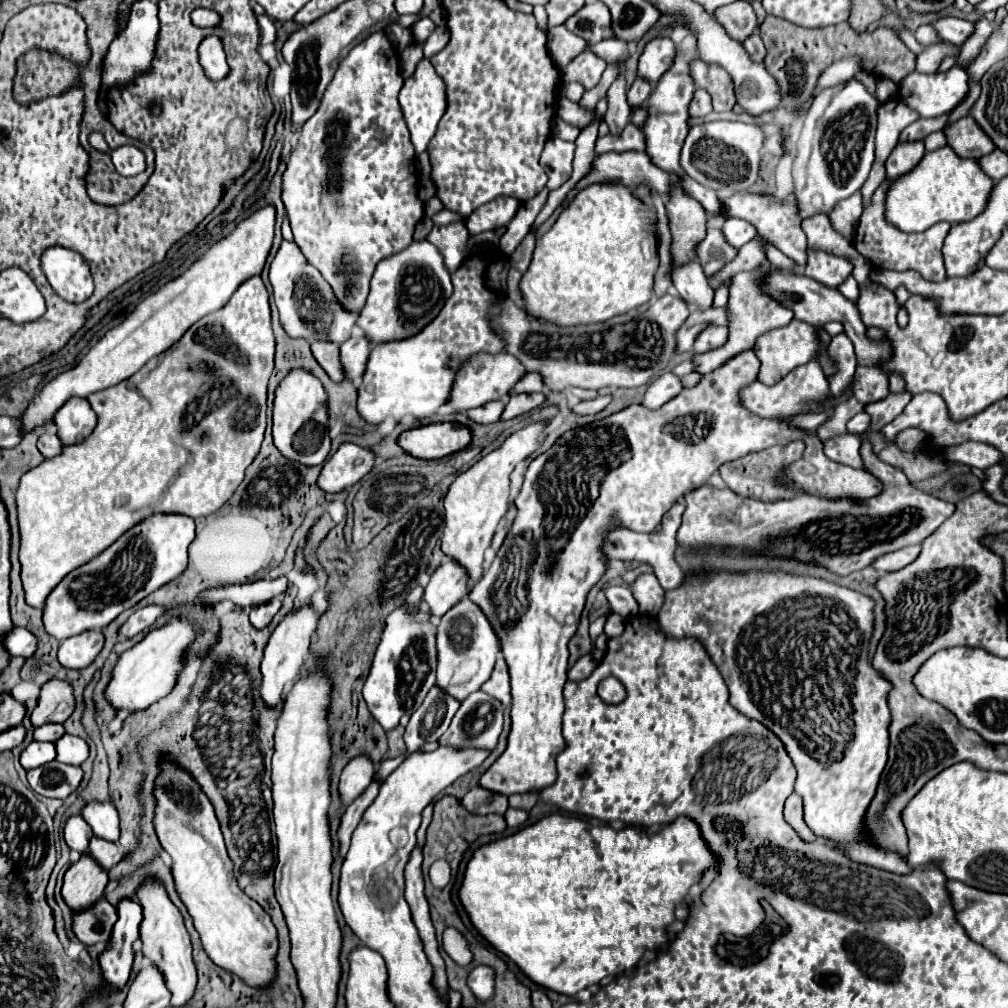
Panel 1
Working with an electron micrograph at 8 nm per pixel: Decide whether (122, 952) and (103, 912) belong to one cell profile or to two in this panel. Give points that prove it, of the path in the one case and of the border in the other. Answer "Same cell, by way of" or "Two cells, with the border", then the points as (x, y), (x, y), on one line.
Two cells, with the border (107, 944), (109, 938), (111, 937), (112, 929), (116, 924), (116, 907)

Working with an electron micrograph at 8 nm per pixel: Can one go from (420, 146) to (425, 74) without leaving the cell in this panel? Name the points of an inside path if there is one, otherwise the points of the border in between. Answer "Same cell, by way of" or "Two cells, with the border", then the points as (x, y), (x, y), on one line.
Same cell, by way of (424, 140), (435, 103)

